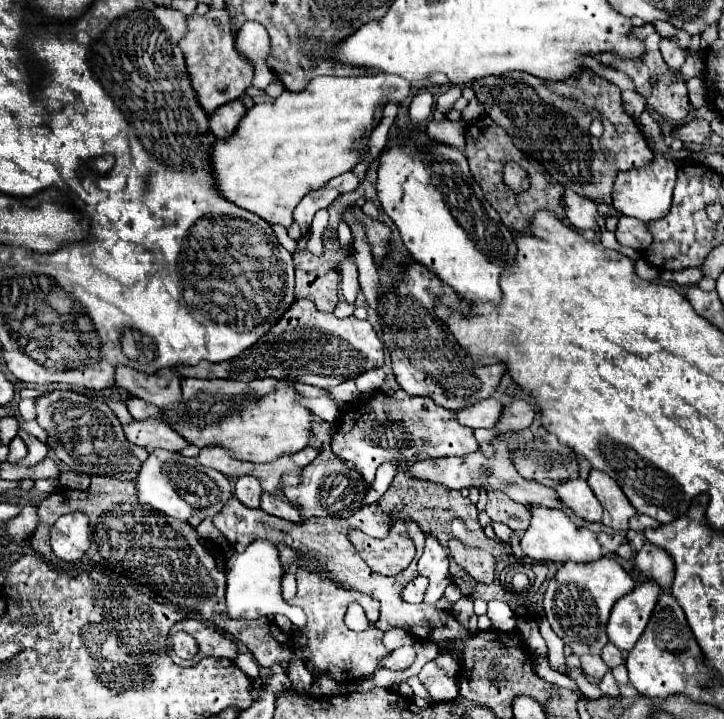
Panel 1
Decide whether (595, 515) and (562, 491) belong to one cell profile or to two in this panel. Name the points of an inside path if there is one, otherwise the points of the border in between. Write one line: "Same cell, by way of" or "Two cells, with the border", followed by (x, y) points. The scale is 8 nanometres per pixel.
Same cell, by way of (581, 506)

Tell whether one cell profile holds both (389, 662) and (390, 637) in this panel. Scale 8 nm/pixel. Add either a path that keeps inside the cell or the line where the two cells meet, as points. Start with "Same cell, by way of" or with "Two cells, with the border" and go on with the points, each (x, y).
Two cells, with the border (388, 652), (392, 652), (393, 650), (396, 650), (397, 648), (400, 648), (404, 645), (414, 645)

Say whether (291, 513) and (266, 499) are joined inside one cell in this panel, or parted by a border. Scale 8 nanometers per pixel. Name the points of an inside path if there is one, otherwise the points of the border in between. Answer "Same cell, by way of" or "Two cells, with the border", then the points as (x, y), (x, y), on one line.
Same cell, by way of (279, 504)

